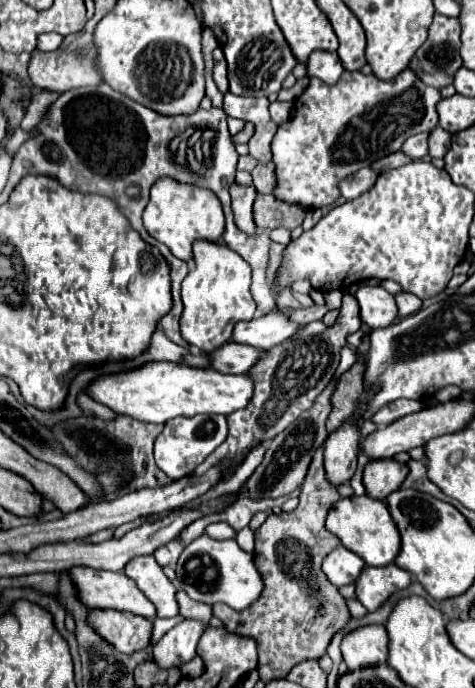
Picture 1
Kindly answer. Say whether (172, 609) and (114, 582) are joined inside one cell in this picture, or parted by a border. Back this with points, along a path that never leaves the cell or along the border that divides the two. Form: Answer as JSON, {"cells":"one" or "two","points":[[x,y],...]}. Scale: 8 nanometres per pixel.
{"cells":"two","points":[[124,572],[133,579],[137,587],[142,591],[142,594],[145,594],[145,597],[153,603],[156,609],[156,617]]}

